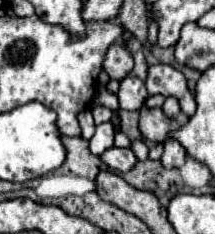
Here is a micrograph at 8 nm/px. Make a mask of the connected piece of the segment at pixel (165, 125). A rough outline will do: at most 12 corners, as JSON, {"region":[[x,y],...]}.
{"region":[[140,109],[140,131],[148,141],[164,143],[180,129],[162,109]]}

